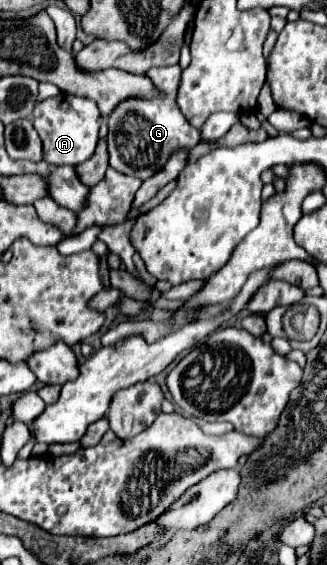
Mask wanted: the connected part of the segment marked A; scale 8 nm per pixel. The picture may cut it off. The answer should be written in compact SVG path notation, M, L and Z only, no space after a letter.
M61 93L45 99L33 109L33 127L43 141L43 159L53 165L79 165L87 161L97 145L97 133L101 125L101 113L91 99Z

